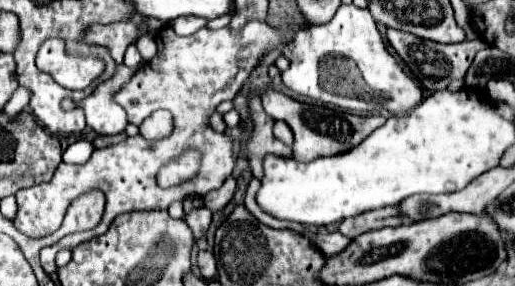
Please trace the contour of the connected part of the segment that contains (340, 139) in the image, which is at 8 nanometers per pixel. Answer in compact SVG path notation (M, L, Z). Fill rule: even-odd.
M265 86L261 90L261 102L263 102L265 112L273 120L283 120L293 130L293 134L295 134L293 156L299 162L311 162L319 156L335 156L339 152L347 152L347 148L353 148L355 144L359 144L359 140L367 138L369 132L383 126L385 120L387 120L381 114L357 116L357 114L351 114L351 112L341 112L341 110L331 110L331 108L325 108L325 106L305 104L305 102L299 102L299 100L293 100L293 98L285 96L283 92L275 90L273 86Z

